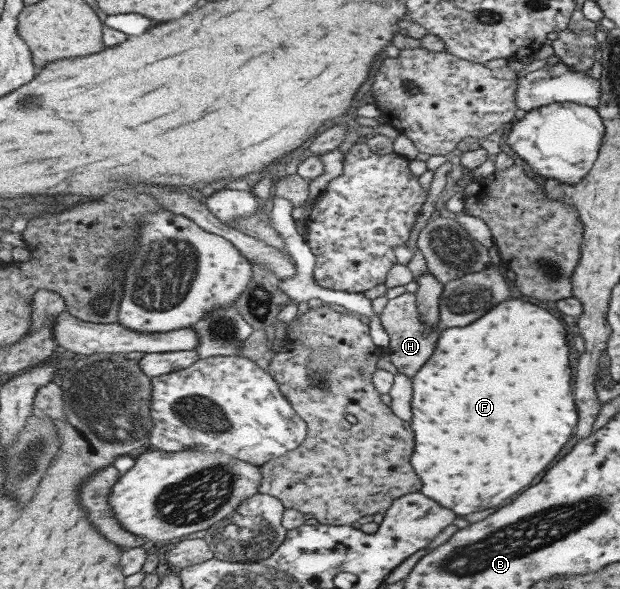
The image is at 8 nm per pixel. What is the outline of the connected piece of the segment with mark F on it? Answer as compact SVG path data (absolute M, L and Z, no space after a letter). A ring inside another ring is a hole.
M509 299L499 305L495 305L491 311L475 319L473 323L465 327L445 328L439 337L437 351L426 365L414 375L414 395L412 399L412 428L415 427L415 451L412 457L412 465L422 479L423 495L443 505L451 507L458 516L469 515L475 511L483 511L489 507L499 507L503 499L509 499L517 493L521 493L525 487L531 485L531 481L549 465L549 461L559 453L559 449L567 443L571 433L576 428L577 411L573 403L571 383L569 383L569 363L567 363L567 341L565 341L565 329L563 325L545 309L535 307L531 303L523 303L519 299Z

